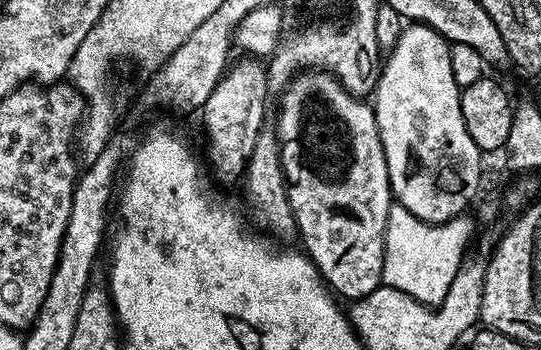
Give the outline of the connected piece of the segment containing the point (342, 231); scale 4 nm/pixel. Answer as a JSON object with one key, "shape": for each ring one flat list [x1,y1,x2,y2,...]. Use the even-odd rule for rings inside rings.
{"shape":[[303,70,297,73,294,79,285,88,281,89,280,96,282,96,282,105,278,108,278,128,276,127,276,132,282,138,290,136,287,140,283,139,280,144,282,172,286,175,286,193,288,194,288,202,292,206,296,232,300,240,302,236,303,245,301,244,301,247,310,260,318,267,318,273,322,275,323,281,339,297,347,296,347,301,350,302,364,298,368,294,372,294,372,290,383,287,382,271,386,265,386,219,390,213,390,205,392,203,388,162,384,158,384,146,378,133,378,123,374,117,374,109,365,99,352,95,334,77,332,72,323,72,321,70]]}

